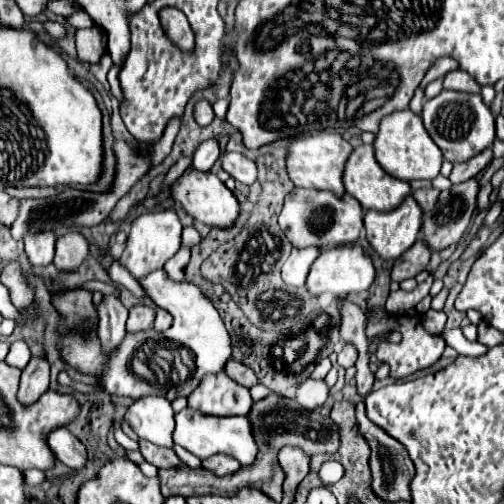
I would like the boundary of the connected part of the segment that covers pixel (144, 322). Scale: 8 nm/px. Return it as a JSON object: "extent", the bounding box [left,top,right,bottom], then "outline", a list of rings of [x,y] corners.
{"extent":[126,303,156,331],"outline":[[[144,303],[140,305],[134,305],[130,309],[130,317],[128,317],[128,323],[126,323],[126,329],[128,331],[144,331],[144,329],[150,329],[152,323],[154,323],[154,317],[156,317],[156,311]]]}

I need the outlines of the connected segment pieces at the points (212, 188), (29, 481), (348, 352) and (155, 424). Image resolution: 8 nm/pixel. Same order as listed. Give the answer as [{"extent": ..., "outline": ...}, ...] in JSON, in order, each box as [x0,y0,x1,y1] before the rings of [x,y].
[{"extent":[170,167,240,227],"outline":[[[188,167],[172,185],[170,185],[170,197],[182,205],[182,209],[192,215],[196,221],[210,225],[210,227],[230,227],[238,215],[240,215],[240,205],[232,191],[214,175],[214,173],[202,173],[194,171]]]},{"extent":[22,469,44,487],"outline":[[[26,469],[26,471],[22,471],[22,475],[24,475],[24,483],[28,487],[34,487],[44,481],[44,473],[40,469]]]},{"extent":[338,343,358,369],"outline":[[[344,343],[344,349],[338,353],[338,363],[340,363],[344,369],[348,369],[348,367],[352,367],[352,365],[356,363],[356,359],[358,359],[356,347],[350,345],[350,343]]]},{"extent":[126,395,174,447],"outline":[[[146,395],[136,399],[126,417],[128,425],[140,439],[146,439],[160,447],[172,447],[172,427],[174,427],[174,411],[166,397]]]}]

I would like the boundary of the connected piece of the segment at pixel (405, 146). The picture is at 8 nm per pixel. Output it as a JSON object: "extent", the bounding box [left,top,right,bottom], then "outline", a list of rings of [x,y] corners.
{"extent":[374,109,442,183],"outline":[[[410,109],[396,111],[380,121],[380,131],[374,141],[374,151],[376,151],[376,161],[380,163],[380,167],[388,175],[392,175],[400,181],[408,181],[408,183],[414,179],[432,181],[440,173],[442,151],[426,133],[420,115],[412,113]]]}

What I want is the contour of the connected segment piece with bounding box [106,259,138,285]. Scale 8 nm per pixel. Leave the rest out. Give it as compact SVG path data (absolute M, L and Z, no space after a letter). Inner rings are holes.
M118 259L112 261L112 265L106 269L106 273L108 273L108 277L110 277L114 283L118 283L118 285L138 285L138 281L130 275L130 271L128 271Z

